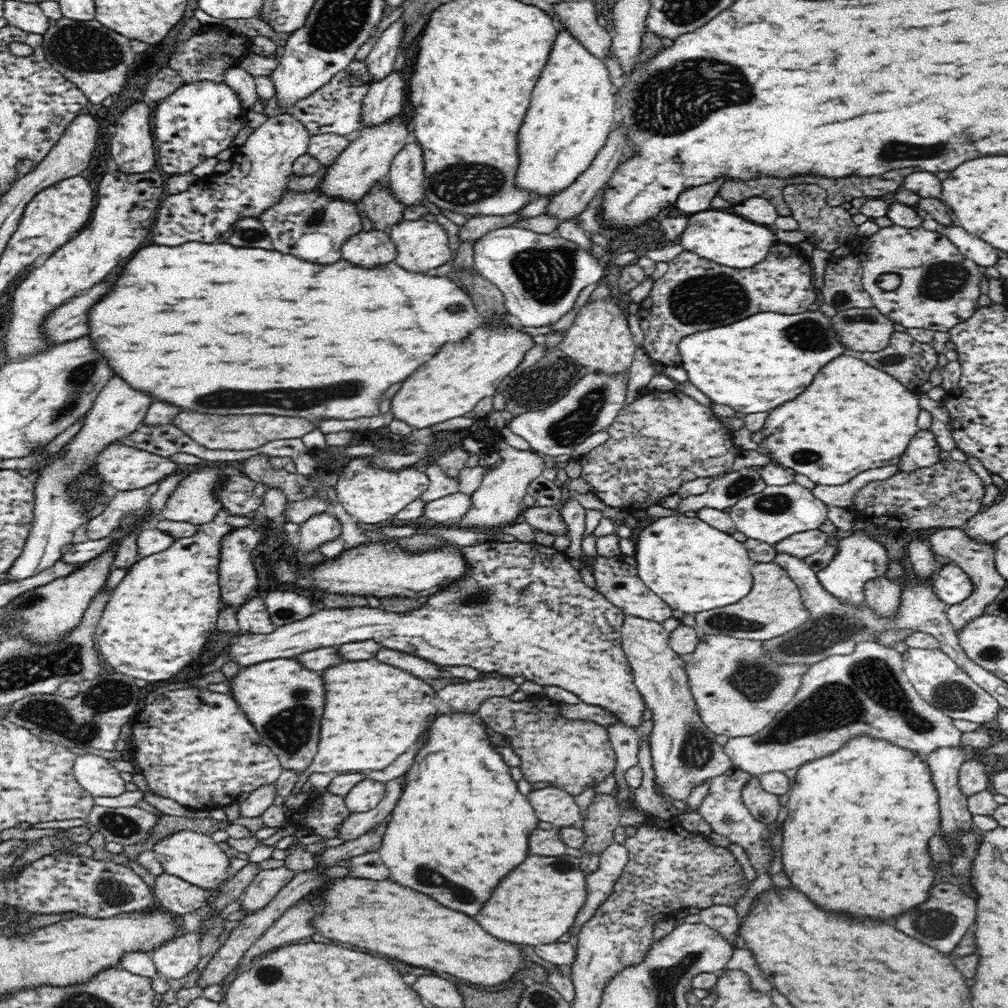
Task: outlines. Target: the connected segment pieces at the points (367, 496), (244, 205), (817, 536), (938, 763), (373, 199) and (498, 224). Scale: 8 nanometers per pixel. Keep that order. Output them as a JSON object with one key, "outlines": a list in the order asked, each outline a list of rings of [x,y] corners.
{"outlines":[[[[348,464],[343,472],[334,488],[338,502],[348,514],[356,516],[364,524],[378,524],[390,520],[394,514],[397,515],[408,504],[418,500],[429,486],[429,479],[423,472],[411,467],[389,471],[362,464],[358,468],[352,468],[352,464]]],[[[290,112],[269,117],[255,128],[230,162],[230,171],[199,179],[186,192],[166,195],[152,225],[152,240],[158,246],[180,246],[184,242],[216,242],[232,224],[242,218],[258,218],[264,208],[270,208],[286,190],[288,176],[293,174],[294,160],[306,154],[311,132]]],[[[820,529],[797,532],[790,538],[774,546],[777,552],[787,552],[791,556],[806,558],[809,554],[818,552],[827,546],[828,533]]],[[[965,746],[940,747],[926,756],[926,765],[930,769],[930,778],[938,791],[938,806],[941,814],[940,833],[943,836],[952,836],[958,830],[968,830],[972,824],[972,815],[968,810],[967,796],[961,791],[958,775],[963,762],[970,758],[971,751]]],[[[387,176],[376,182],[374,188],[376,190],[368,190],[359,203],[364,205],[364,212],[372,220],[374,229],[389,230],[393,224],[404,220],[402,210],[405,206],[393,195]]],[[[519,213],[504,216],[468,216],[464,226],[459,228],[460,240],[478,240],[499,228],[514,227],[514,224],[527,219]]]]}

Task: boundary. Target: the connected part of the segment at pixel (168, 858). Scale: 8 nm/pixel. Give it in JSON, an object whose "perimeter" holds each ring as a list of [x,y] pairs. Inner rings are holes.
{"perimeter":[[[180,831],[157,842],[153,846],[153,852],[166,873],[202,888],[205,892],[214,893],[231,877],[228,876],[230,858],[211,836],[192,831]]]}

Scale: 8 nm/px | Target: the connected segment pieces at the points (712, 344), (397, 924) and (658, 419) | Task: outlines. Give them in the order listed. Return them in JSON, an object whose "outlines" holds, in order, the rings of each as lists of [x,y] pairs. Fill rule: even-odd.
{"outlines":[[[[819,309],[800,313],[760,312],[726,328],[696,332],[679,342],[684,370],[696,388],[702,388],[712,402],[726,404],[736,412],[752,414],[772,410],[802,394],[814,376],[840,354],[850,354],[836,338],[831,318]],[[806,324],[800,344],[792,340],[790,326]]],[[[350,877],[331,882],[334,884],[324,894],[326,908],[320,918],[312,922],[326,938],[380,952],[410,966],[446,972],[480,988],[508,982],[530,966],[520,946],[490,936],[474,918],[444,908],[412,888],[390,880],[374,882]]],[[[654,391],[641,394],[634,402],[625,404],[619,416],[605,428],[610,439],[590,452],[577,458],[582,473],[580,477],[591,486],[606,506],[627,511],[644,510],[660,503],[665,496],[678,492],[685,482],[696,478],[717,477],[733,466],[742,449],[732,443],[729,430],[710,408],[698,404],[694,398],[677,391]]]]}

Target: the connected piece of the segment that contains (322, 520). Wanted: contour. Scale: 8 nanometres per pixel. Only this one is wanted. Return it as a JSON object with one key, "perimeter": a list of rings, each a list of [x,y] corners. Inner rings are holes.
{"perimeter":[[[320,513],[304,520],[299,524],[300,550],[316,550],[320,544],[326,544],[334,538],[339,538],[341,524],[329,513]]]}

